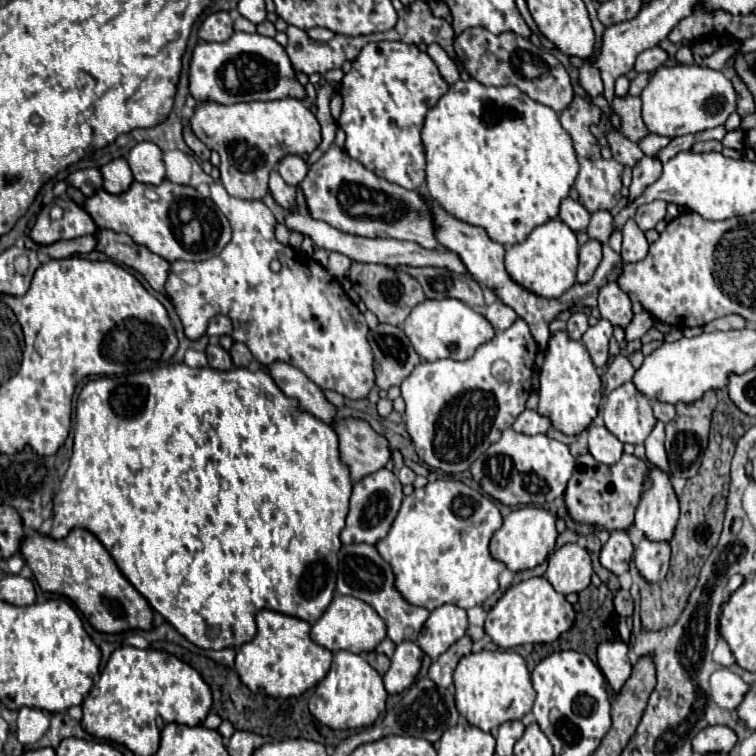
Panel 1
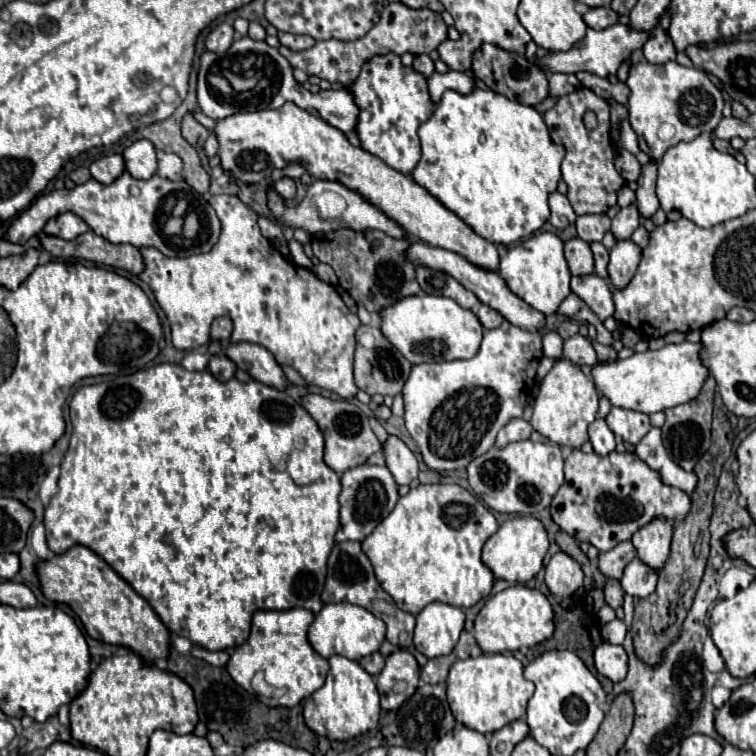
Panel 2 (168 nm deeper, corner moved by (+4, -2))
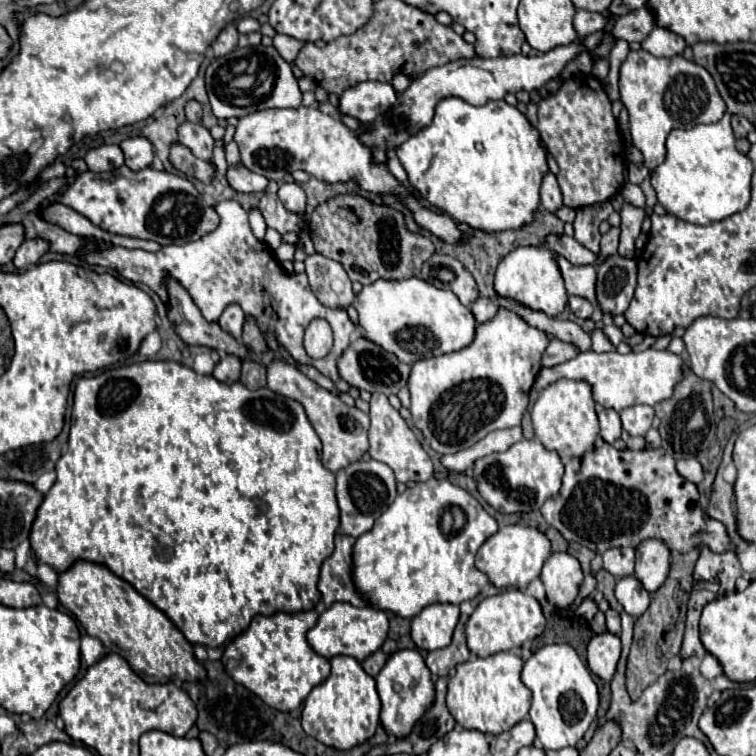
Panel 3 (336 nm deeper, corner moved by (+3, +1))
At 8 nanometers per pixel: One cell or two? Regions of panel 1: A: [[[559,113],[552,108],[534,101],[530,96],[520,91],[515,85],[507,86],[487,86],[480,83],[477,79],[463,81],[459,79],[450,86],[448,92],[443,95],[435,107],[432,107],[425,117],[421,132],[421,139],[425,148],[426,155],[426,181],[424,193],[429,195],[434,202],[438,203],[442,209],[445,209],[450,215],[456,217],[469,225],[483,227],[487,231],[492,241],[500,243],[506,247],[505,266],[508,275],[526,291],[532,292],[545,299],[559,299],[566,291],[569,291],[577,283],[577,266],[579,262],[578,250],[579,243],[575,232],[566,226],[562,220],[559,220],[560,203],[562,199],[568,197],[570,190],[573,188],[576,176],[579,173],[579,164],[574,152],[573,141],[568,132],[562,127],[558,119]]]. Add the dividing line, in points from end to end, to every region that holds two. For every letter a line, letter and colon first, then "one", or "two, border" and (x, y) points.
A: two, border (557, 218), (546, 220), (536, 226), (522, 242), (506, 247)

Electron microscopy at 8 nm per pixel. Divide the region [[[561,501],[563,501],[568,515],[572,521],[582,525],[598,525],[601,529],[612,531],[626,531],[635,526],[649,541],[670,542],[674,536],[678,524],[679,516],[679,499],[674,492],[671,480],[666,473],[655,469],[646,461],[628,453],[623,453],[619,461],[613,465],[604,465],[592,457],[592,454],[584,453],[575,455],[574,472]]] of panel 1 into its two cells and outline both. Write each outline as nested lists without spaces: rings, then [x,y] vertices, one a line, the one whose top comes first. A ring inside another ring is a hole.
[[[589,452],[584,455],[576,453],[574,472],[561,501],[572,521],[576,523],[598,525],[609,532],[629,532],[633,527],[635,511],[643,492],[651,486],[649,473],[649,464],[633,454],[623,453],[619,461],[613,465],[604,465],[596,461]]]
[[[649,466],[650,488],[643,492],[633,526],[649,541],[670,542],[678,524],[679,499],[666,473]]]

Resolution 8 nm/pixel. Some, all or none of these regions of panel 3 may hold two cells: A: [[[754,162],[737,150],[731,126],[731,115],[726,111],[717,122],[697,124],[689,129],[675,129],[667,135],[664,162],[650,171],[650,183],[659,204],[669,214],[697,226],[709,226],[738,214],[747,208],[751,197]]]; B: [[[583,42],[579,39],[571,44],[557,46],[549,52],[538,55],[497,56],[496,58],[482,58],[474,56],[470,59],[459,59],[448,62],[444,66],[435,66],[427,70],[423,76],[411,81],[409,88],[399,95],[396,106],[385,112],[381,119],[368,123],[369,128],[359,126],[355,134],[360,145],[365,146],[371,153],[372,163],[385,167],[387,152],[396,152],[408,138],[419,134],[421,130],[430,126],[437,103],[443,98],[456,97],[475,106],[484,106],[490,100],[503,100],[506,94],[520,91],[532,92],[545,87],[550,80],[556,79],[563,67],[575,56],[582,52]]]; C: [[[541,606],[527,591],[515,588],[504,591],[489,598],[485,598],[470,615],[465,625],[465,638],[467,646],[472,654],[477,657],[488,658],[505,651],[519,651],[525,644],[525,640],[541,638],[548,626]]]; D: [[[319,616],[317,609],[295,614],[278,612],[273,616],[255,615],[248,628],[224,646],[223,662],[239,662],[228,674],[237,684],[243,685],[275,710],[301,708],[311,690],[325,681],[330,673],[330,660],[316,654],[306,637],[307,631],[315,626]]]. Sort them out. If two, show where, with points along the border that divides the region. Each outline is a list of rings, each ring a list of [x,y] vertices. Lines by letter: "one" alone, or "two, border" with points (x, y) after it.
A: one
B: one
C: one
D: one

